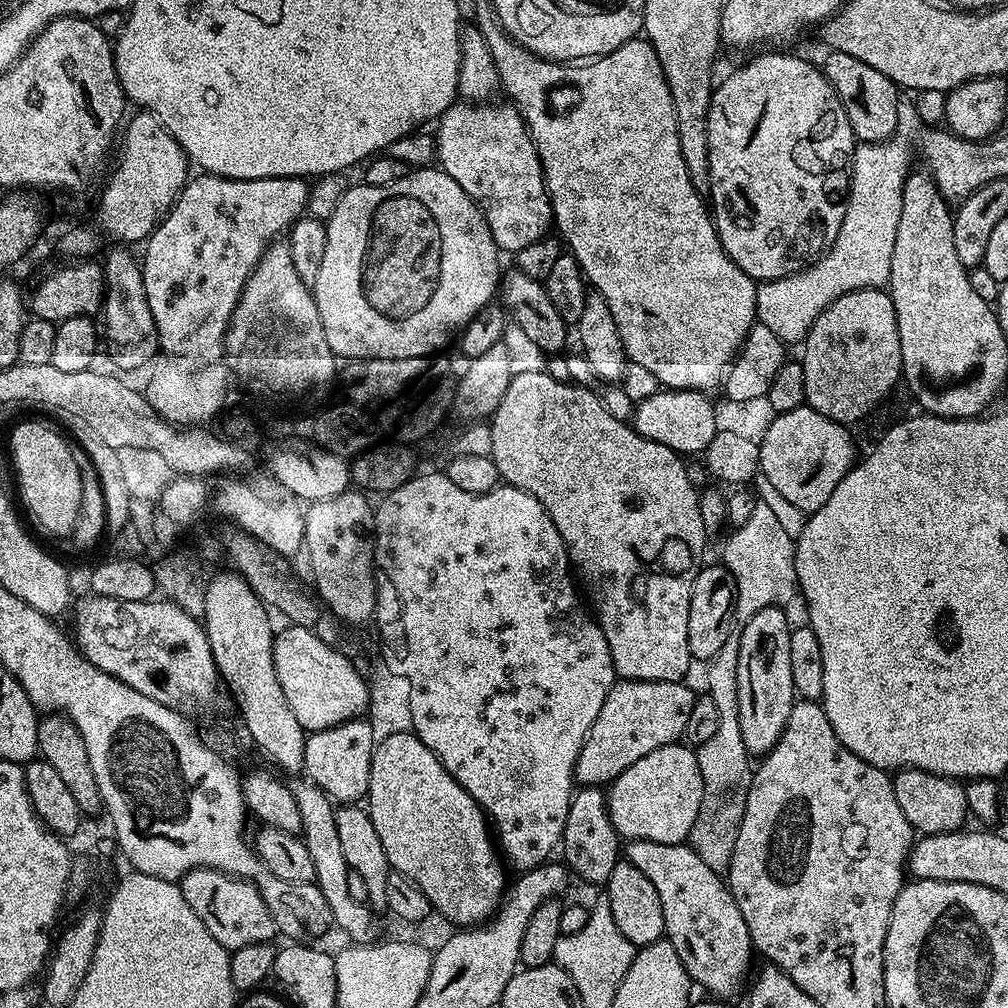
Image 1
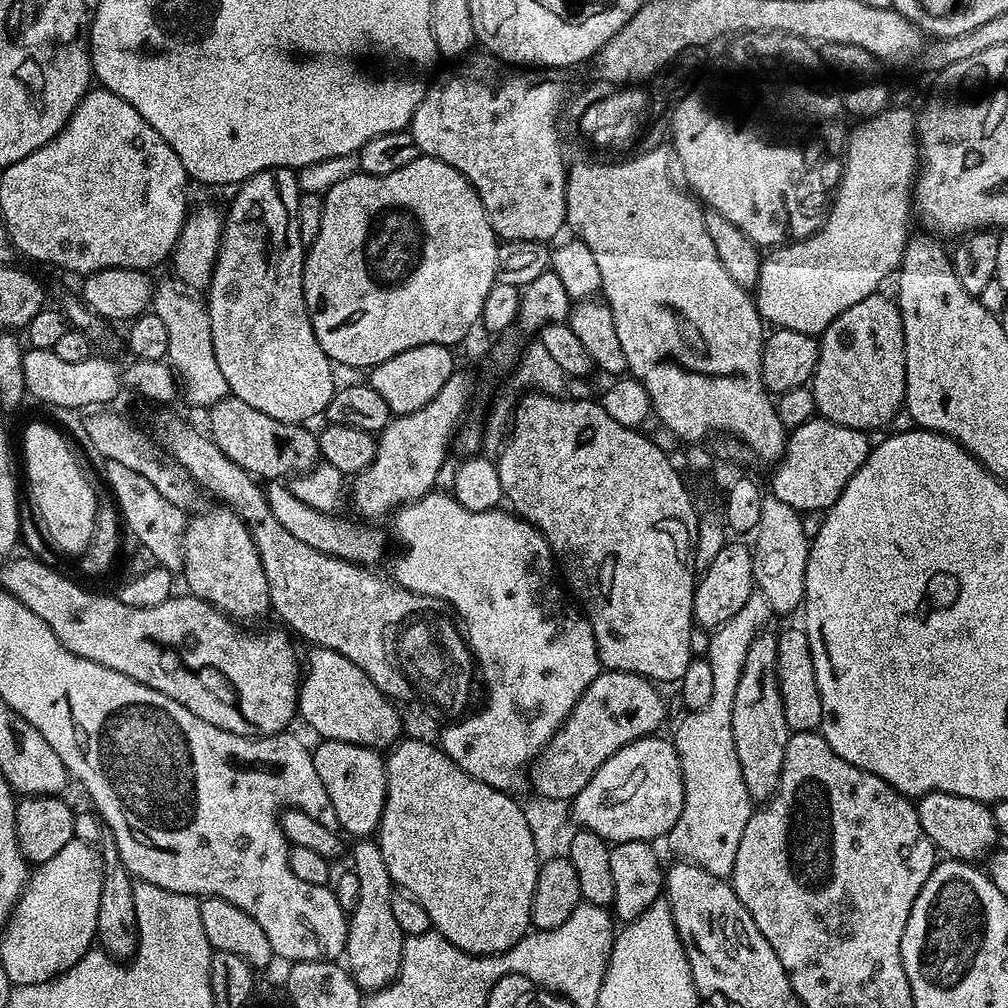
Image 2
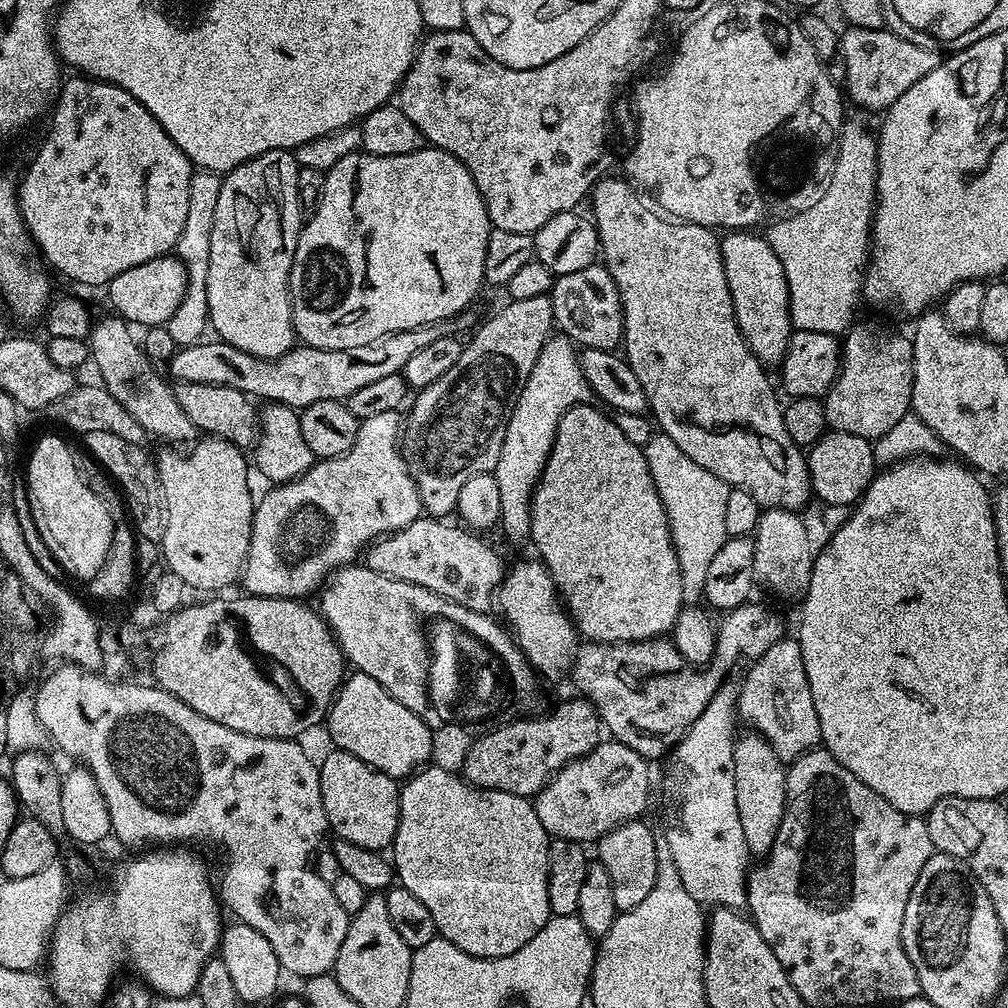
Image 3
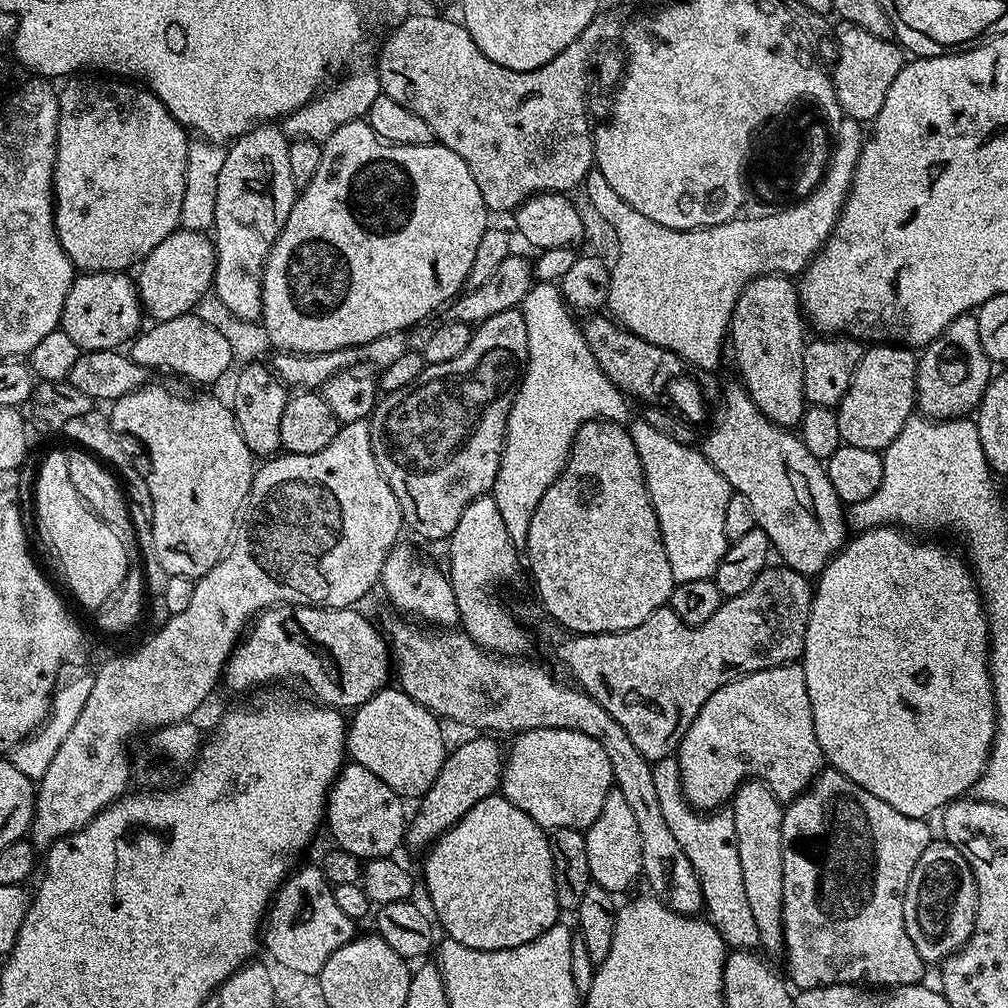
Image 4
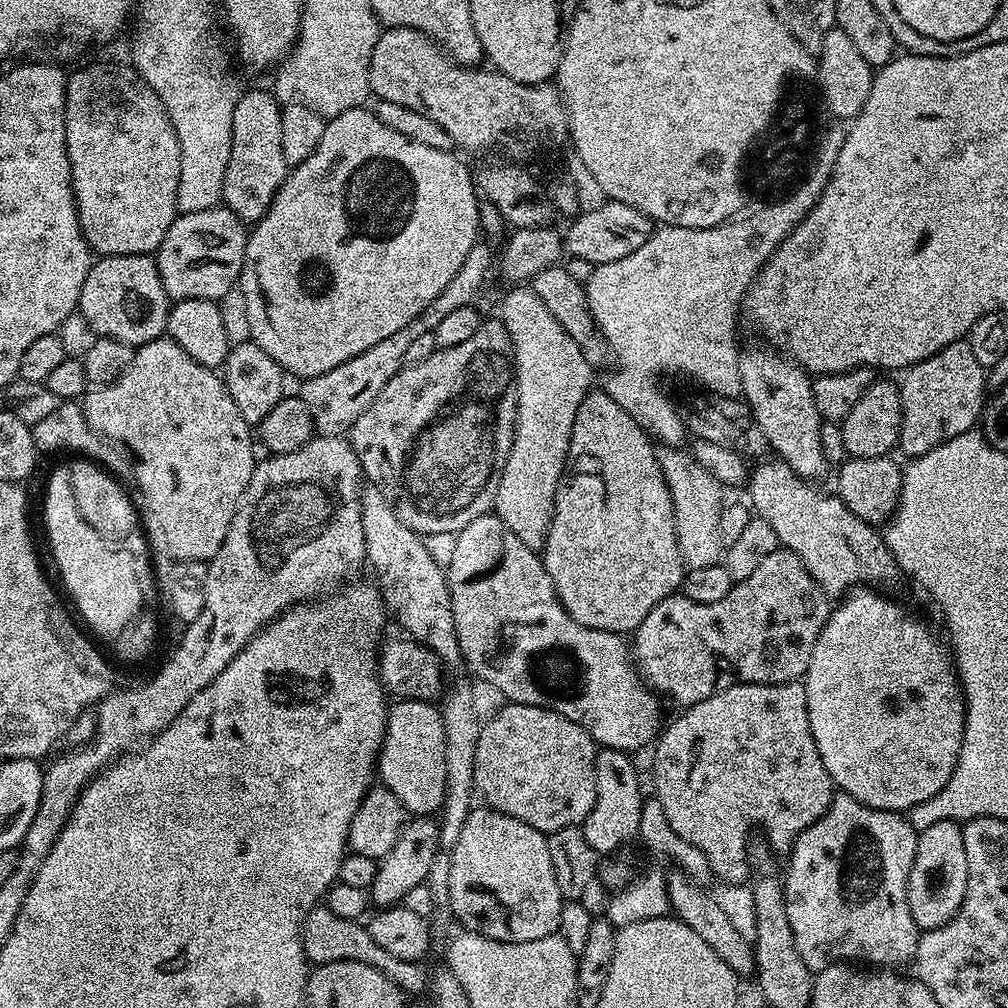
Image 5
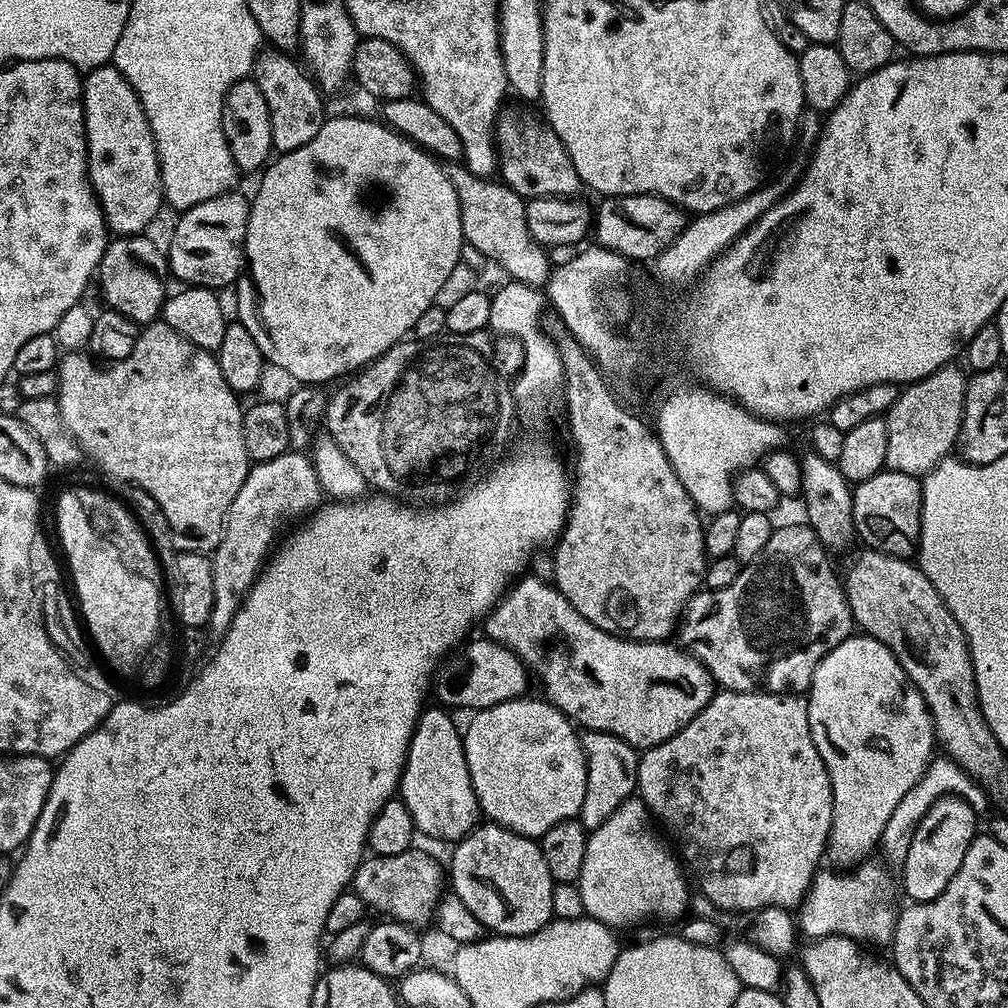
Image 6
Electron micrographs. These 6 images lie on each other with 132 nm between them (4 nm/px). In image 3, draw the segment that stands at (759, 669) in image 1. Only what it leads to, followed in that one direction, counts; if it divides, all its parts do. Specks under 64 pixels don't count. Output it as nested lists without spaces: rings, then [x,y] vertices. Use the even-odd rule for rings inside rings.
[[[755,730],[745,731],[745,736],[732,745],[734,758],[734,802],[738,802],[738,818],[742,821],[742,838],[746,838],[746,846],[753,857],[763,858],[768,855],[770,846],[774,846],[774,838],[778,834],[778,826],[782,826],[782,814],[786,802],[786,764],[774,754],[770,742]]]

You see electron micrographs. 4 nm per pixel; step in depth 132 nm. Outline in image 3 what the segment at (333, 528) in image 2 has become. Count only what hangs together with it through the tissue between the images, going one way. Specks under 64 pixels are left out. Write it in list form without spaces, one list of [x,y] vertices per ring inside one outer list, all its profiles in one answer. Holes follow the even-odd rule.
[[[421,518],[419,520],[415,520],[414,522],[410,522],[410,526],[406,526],[402,530],[387,533],[387,535],[385,535],[383,538],[368,545],[366,549],[366,557],[368,556],[368,560],[366,560],[366,567],[368,567],[370,570],[374,570],[375,572],[386,574],[392,580],[410,582],[416,588],[425,588],[426,590],[430,590],[434,594],[441,596],[441,598],[444,600],[450,600],[454,604],[461,604],[462,606],[466,606],[475,612],[479,612],[481,614],[487,613],[489,611],[488,607],[490,607],[491,604],[493,607],[494,597],[497,595],[500,583],[502,583],[506,575],[506,564],[503,564],[503,562],[500,561],[499,554],[496,553],[495,550],[492,549],[482,537],[480,537],[483,535],[477,534],[475,531],[469,530],[464,526],[455,528],[454,525],[448,523],[452,522],[445,522],[440,518]]]

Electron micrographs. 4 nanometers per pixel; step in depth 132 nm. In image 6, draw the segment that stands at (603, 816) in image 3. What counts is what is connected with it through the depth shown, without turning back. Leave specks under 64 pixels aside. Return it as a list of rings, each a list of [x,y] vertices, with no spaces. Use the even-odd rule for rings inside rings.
[[[521,698],[511,700],[510,702],[502,702],[498,706],[490,706],[489,708],[479,709],[475,713],[476,716],[468,724],[468,729],[463,729],[464,737],[464,753],[466,754],[466,766],[470,770],[470,778],[474,786],[474,794],[476,801],[480,803],[481,813],[491,823],[500,824],[503,828],[508,828],[512,832],[517,832],[523,836],[531,836],[539,838],[546,834],[546,830],[550,830],[550,826],[554,826],[563,820],[570,820],[579,817],[582,810],[582,802],[586,798],[586,778],[588,777],[588,767],[586,766],[586,758],[584,757],[584,747],[580,745],[580,732],[574,727],[568,717],[562,715],[558,709],[549,704],[547,699],[528,700],[529,698]]]

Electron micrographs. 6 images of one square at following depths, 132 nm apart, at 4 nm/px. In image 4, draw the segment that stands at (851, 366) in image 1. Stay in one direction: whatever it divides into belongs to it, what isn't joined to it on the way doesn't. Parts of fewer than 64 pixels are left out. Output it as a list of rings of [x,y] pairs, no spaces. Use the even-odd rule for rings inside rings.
[[[876,342],[865,351],[842,402],[835,407],[838,434],[844,444],[883,453],[902,434],[902,426],[916,408],[917,359],[913,349],[892,342]]]

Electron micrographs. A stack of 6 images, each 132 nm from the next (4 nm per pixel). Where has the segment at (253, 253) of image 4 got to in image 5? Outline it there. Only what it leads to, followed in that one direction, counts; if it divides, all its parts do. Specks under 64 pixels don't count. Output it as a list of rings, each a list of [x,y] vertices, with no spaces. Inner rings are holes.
[[[260,88],[253,92],[241,91],[234,106],[230,162],[222,186],[222,204],[245,222],[255,222],[264,217],[274,194],[290,171],[286,158],[282,158],[281,107],[271,91],[263,92]]]

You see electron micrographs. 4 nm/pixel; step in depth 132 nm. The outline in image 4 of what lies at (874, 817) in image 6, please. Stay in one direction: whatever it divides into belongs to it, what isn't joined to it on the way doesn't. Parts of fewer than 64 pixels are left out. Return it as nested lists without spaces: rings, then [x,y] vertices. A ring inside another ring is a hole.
[[[896,526],[861,531],[857,540],[856,537],[849,539],[840,553],[825,566],[814,584],[802,667],[814,714],[814,734],[824,752],[825,761],[835,771],[846,774],[850,782],[874,794],[874,798],[882,798],[886,806],[894,806],[898,814],[922,820],[931,817],[931,812],[939,813],[952,801],[961,799],[975,789],[978,778],[988,765],[992,739],[996,736],[996,699],[992,693],[992,675],[988,673],[988,613],[984,610],[984,601],[976,587],[976,577],[971,567],[962,559],[961,553],[959,556],[948,548],[923,544],[920,540],[911,540],[907,535],[911,536]]]

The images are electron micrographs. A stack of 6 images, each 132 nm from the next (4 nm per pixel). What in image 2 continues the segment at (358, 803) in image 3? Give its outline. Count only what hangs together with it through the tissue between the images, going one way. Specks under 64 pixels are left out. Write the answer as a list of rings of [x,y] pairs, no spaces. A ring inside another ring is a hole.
[[[325,739],[319,743],[317,748],[311,749],[314,770],[318,770],[318,778],[322,778],[326,794],[330,794],[340,828],[348,831],[352,838],[371,837],[379,829],[386,802],[388,769],[385,757],[377,749],[361,744]]]

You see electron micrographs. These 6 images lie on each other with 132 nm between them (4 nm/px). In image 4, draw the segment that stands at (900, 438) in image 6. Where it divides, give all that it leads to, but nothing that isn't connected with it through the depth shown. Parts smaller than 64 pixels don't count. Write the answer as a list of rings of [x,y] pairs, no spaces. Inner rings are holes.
[[[969,314],[954,318],[939,338],[919,353],[916,361],[916,408],[930,420],[955,420],[975,413],[986,386],[992,381],[994,364],[986,358],[978,339],[978,322]]]

